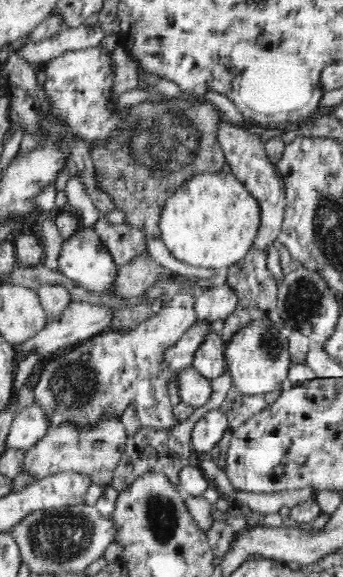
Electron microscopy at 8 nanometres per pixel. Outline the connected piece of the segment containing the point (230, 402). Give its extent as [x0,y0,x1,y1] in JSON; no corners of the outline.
[220,386,280,429]

